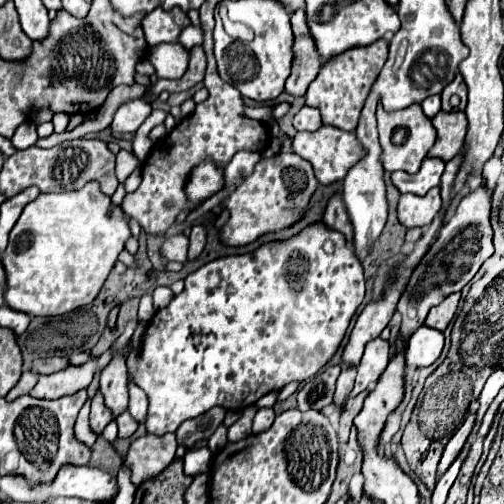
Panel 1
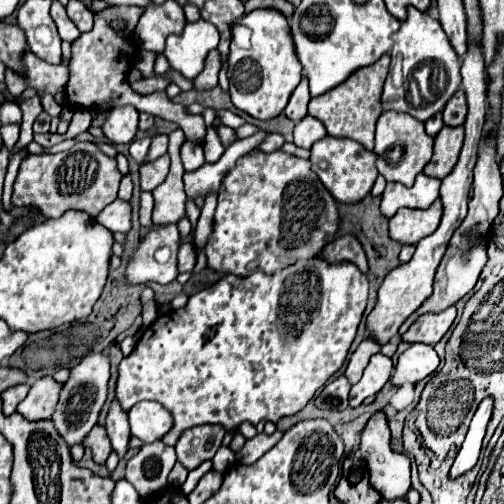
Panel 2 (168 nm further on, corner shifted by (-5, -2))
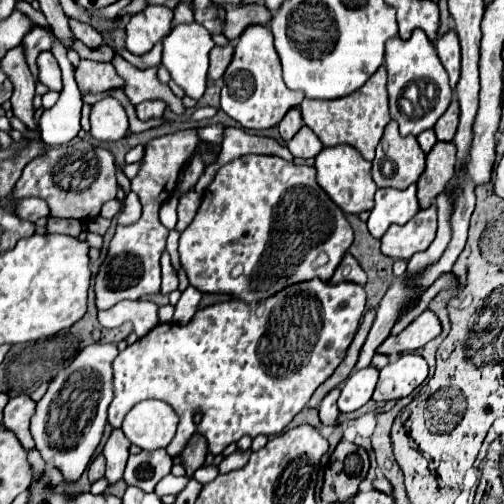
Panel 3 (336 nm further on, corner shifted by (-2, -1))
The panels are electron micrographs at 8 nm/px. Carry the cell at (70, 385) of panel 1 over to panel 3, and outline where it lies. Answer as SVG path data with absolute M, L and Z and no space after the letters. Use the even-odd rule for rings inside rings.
M19 394L19 396L11 398L9 404L5 406L3 426L7 430L15 432L15 436L19 438L23 448L33 448L33 436L29 434L29 422L31 422L35 406L37 406L37 402L29 394Z

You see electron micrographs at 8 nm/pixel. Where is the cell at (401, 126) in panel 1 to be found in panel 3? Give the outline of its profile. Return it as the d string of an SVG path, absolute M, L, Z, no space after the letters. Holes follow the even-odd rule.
M391 120L385 126L385 134L377 144L377 154L373 160L371 176L379 188L391 186L405 190L409 184L417 182L425 170L425 152L421 150L415 136L401 136L397 122Z

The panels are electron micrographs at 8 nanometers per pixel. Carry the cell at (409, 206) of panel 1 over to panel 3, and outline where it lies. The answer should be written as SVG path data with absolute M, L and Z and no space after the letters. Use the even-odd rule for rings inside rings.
M431 204L429 208L415 214L403 226L389 226L385 236L381 238L381 252L391 258L409 260L415 252L427 250L433 242L437 232L437 206Z

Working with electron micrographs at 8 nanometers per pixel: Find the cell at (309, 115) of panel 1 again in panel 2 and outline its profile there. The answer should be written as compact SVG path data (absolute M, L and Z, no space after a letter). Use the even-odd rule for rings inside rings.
M306 115L304 121L296 123L296 127L294 127L294 145L296 147L310 149L316 141L320 141L324 137L326 137L324 125L318 119L312 119L310 115Z

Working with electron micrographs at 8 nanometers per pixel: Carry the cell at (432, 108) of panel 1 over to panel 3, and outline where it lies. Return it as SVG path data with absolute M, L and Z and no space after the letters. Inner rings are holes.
M429 128L429 130L421 132L421 134L417 136L417 142L419 142L419 146L421 146L425 152L429 152L429 150L435 146L435 142L437 142L435 130L433 130L433 128Z

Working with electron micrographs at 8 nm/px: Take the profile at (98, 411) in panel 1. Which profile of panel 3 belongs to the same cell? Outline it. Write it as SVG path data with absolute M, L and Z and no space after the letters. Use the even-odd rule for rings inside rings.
M97 454L97 456L93 458L93 462L89 464L87 474L89 474L89 482L91 482L91 484L105 474L105 458L103 458L103 454Z

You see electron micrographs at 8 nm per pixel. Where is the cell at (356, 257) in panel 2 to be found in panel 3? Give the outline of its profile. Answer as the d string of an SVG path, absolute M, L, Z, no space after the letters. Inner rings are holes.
M345 254L341 264L337 266L335 274L331 276L331 284L337 284L337 282L343 282L343 280L349 280L349 282L357 282L357 284L365 284L367 276L363 272L363 268L359 266L359 262L351 256L351 254Z

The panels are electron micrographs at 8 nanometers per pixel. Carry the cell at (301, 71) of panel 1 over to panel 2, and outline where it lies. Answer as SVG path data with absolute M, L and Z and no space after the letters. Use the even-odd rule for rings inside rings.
M302 79L302 83L300 83L300 85L296 87L296 91L292 93L292 97L290 97L290 101L288 101L286 109L284 109L284 115L286 115L288 119L292 119L294 123L298 123L300 119L304 119L304 117L308 115L308 113L306 113L308 101L310 101L308 83L304 83L304 79Z

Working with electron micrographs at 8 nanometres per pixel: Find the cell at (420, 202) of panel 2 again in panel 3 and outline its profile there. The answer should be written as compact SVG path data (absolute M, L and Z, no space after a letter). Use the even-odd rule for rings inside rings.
M409 186L407 190L379 188L375 194L375 206L367 220L369 232L375 238L381 238L391 224L405 224L419 212L417 202L417 186Z

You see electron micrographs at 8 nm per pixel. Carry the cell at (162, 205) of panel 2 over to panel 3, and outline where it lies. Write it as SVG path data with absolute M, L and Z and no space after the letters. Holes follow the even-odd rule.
M176 229L170 230L169 236L166 242L166 250L170 255L171 263L175 270L179 270L180 268L180 257L178 252L179 246L179 238L181 233L179 233Z

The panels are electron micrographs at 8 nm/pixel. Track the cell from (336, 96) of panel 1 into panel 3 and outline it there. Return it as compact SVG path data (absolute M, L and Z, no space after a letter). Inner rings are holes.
M379 66L377 72L353 94L335 100L303 100L301 114L303 122L319 136L323 146L337 146L337 144L351 144L355 146L365 160L373 160L375 146L383 134L383 128L391 120L389 106L387 106L387 70Z

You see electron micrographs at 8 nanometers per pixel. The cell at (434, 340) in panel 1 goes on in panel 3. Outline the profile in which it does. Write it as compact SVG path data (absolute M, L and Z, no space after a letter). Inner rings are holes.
M407 352L399 358L393 358L379 374L373 400L381 402L409 396L417 386L425 382L427 372L427 360L417 352Z

